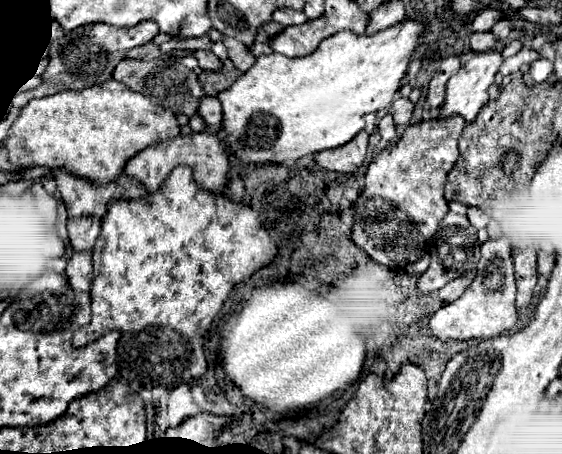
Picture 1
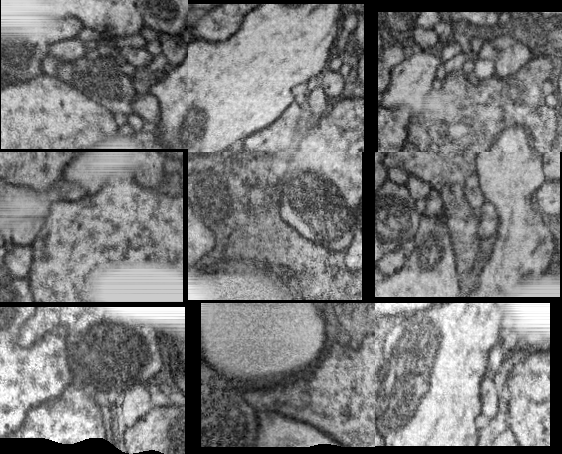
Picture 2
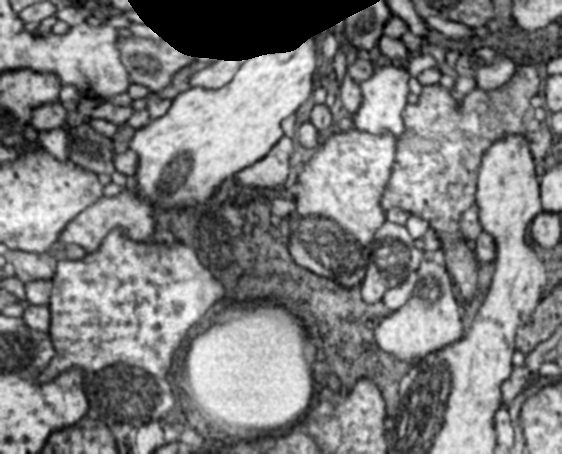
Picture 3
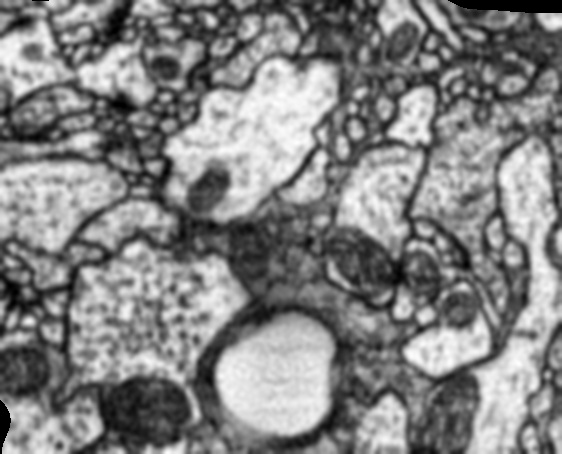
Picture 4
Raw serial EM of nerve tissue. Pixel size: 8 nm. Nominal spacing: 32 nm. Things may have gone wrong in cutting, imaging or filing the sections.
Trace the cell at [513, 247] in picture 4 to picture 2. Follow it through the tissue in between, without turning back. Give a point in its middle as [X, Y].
[489, 219]

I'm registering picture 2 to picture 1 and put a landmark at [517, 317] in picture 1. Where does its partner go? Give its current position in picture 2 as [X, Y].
[460, 286]

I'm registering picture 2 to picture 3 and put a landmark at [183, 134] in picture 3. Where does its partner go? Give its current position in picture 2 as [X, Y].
[191, 93]

